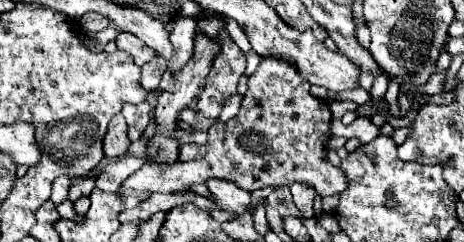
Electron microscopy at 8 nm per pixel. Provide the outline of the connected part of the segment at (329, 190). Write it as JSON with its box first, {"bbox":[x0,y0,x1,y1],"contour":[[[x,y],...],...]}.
{"bbox":[117,56,347,208],"contour":[[[273,56],[263,58],[255,74],[249,76],[249,90],[243,96],[239,114],[227,122],[215,122],[209,128],[205,158],[193,160],[193,162],[165,164],[165,166],[143,164],[135,174],[131,174],[119,186],[117,194],[121,196],[123,208],[135,208],[153,192],[187,192],[191,186],[207,184],[211,178],[235,182],[239,188],[249,192],[265,188],[265,186],[291,186],[295,182],[307,182],[315,186],[321,198],[343,192],[347,184],[345,184],[345,176],[341,168],[335,168],[331,166],[331,162],[325,162],[325,146],[331,138],[331,110],[325,100],[313,98],[309,88],[311,84],[287,60],[277,60]]]}

